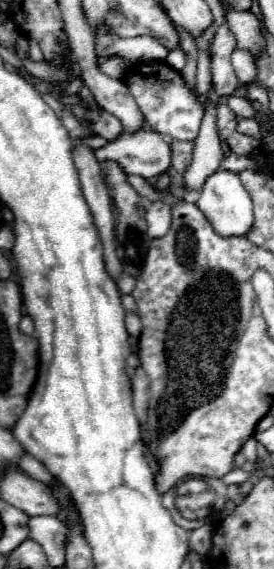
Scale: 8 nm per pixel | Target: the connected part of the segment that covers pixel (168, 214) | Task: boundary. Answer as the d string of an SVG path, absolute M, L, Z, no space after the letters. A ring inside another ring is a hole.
M162 201L152 203L146 211L146 223L148 223L146 235L150 239L164 237L164 233L168 233L170 223L172 223L172 207L168 203L162 203Z

